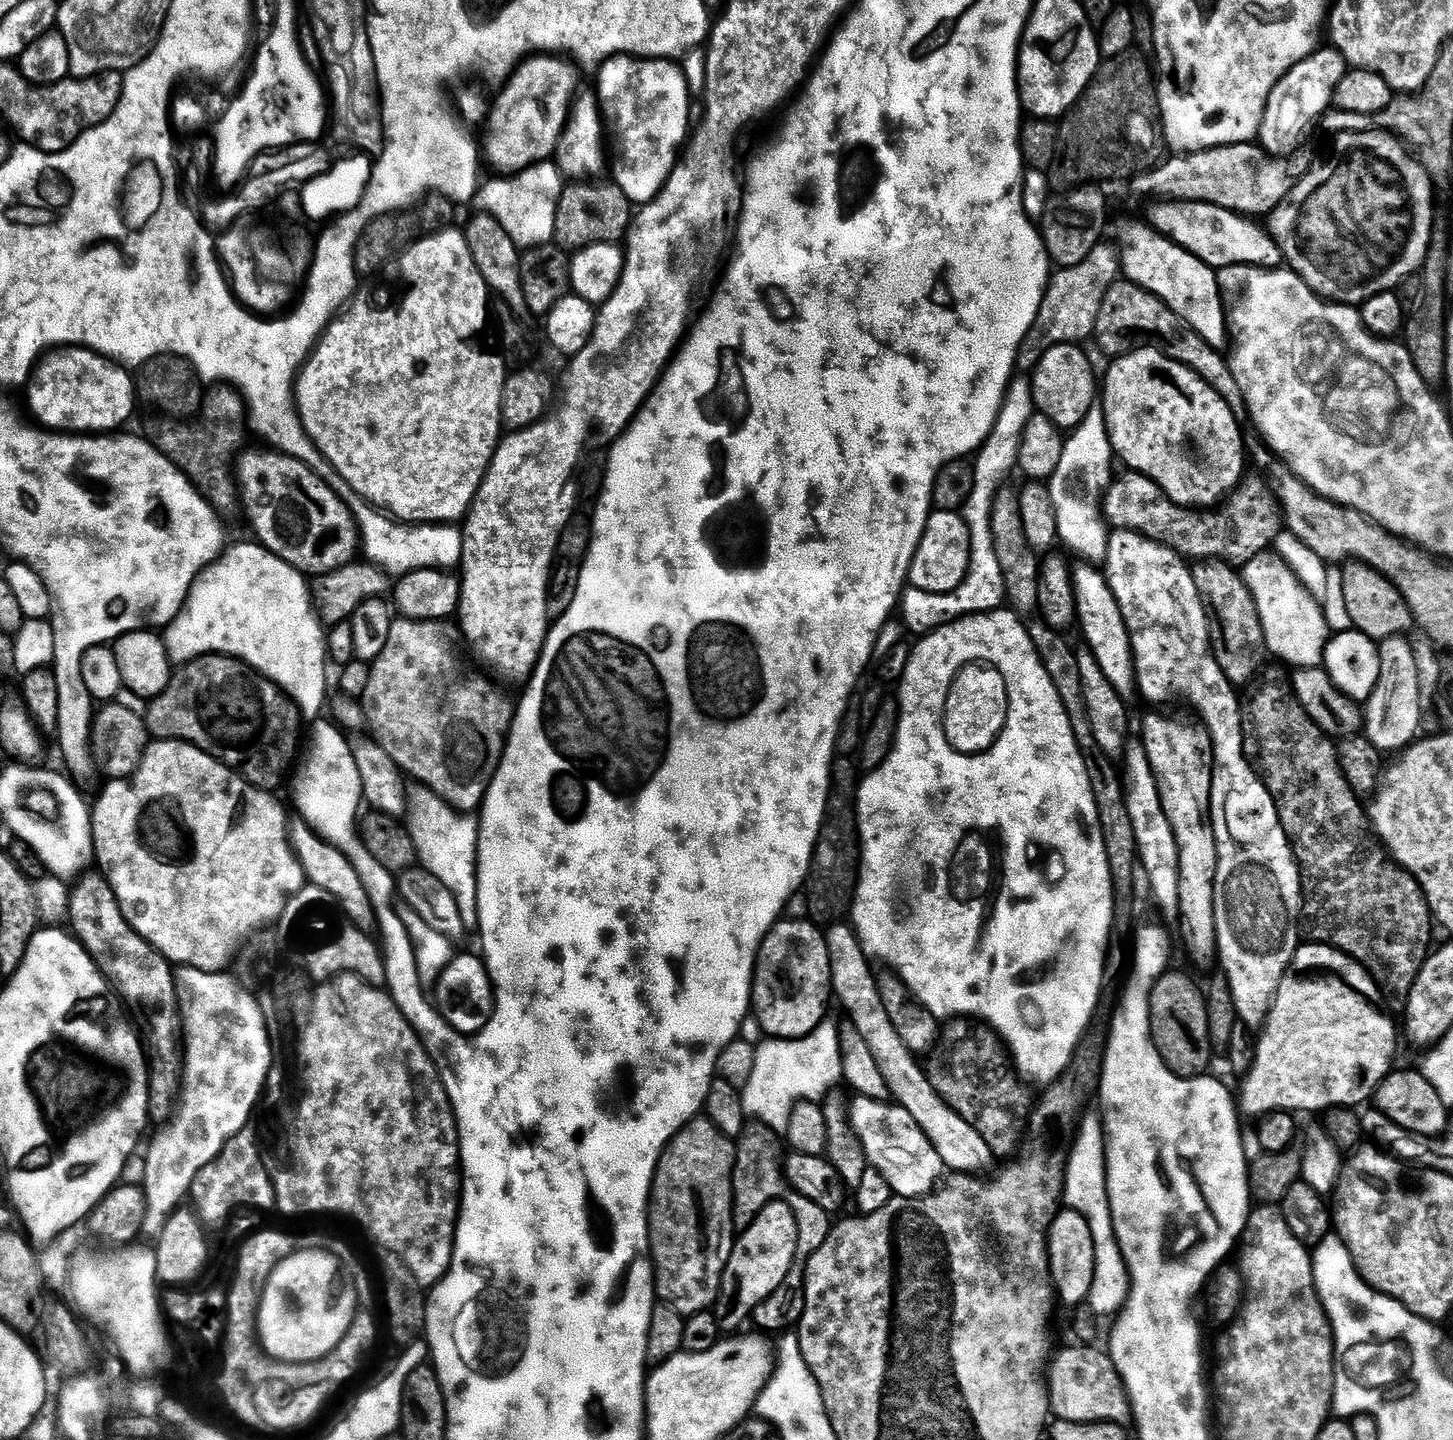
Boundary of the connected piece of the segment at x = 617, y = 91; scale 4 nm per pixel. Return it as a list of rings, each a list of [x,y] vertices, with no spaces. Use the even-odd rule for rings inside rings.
[[[612,56],[599,65],[600,88],[598,99],[602,119],[609,129],[616,131],[617,156],[610,160],[610,172],[616,175],[615,187],[619,188],[633,205],[643,206],[652,201],[668,180],[678,153],[685,147],[690,136],[688,119],[692,116],[692,96],[688,93],[688,80],[679,63],[668,58],[637,58]]]

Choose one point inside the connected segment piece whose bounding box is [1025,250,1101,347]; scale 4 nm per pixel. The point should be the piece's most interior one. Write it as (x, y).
(1068, 314)

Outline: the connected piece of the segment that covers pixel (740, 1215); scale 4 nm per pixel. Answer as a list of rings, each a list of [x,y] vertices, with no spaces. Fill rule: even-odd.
[[[756,1122],[745,1127],[742,1135],[735,1141],[736,1165],[732,1171],[732,1214],[737,1225],[747,1226],[769,1201],[788,1201],[790,1198],[793,1191],[784,1178],[780,1140],[781,1137],[768,1129],[765,1124]]]

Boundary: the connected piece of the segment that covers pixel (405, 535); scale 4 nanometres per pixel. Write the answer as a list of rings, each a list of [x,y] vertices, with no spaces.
[[[338,470],[328,472],[324,479],[338,493],[348,501],[348,508],[356,520],[356,526],[362,541],[362,552],[375,567],[383,570],[389,577],[399,578],[407,572],[417,572],[423,568],[438,568],[452,570],[459,565],[462,558],[464,534],[459,527],[447,524],[418,524],[411,525],[401,522],[383,511],[377,510],[354,491],[338,474]]]

